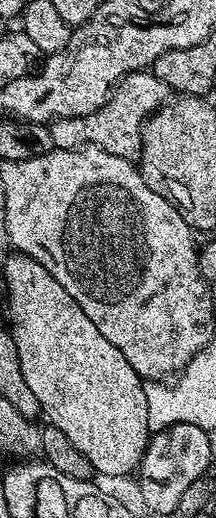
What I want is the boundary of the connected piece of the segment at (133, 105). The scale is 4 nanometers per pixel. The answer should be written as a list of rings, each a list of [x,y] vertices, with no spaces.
[[[130,73],[119,80],[118,85],[111,91],[110,99],[97,111],[84,117],[57,117],[50,122],[51,138],[57,149],[81,149],[96,145],[99,149],[109,151],[109,155],[138,162],[143,124],[152,113],[167,104],[171,96],[171,89],[161,83],[155,73]]]

